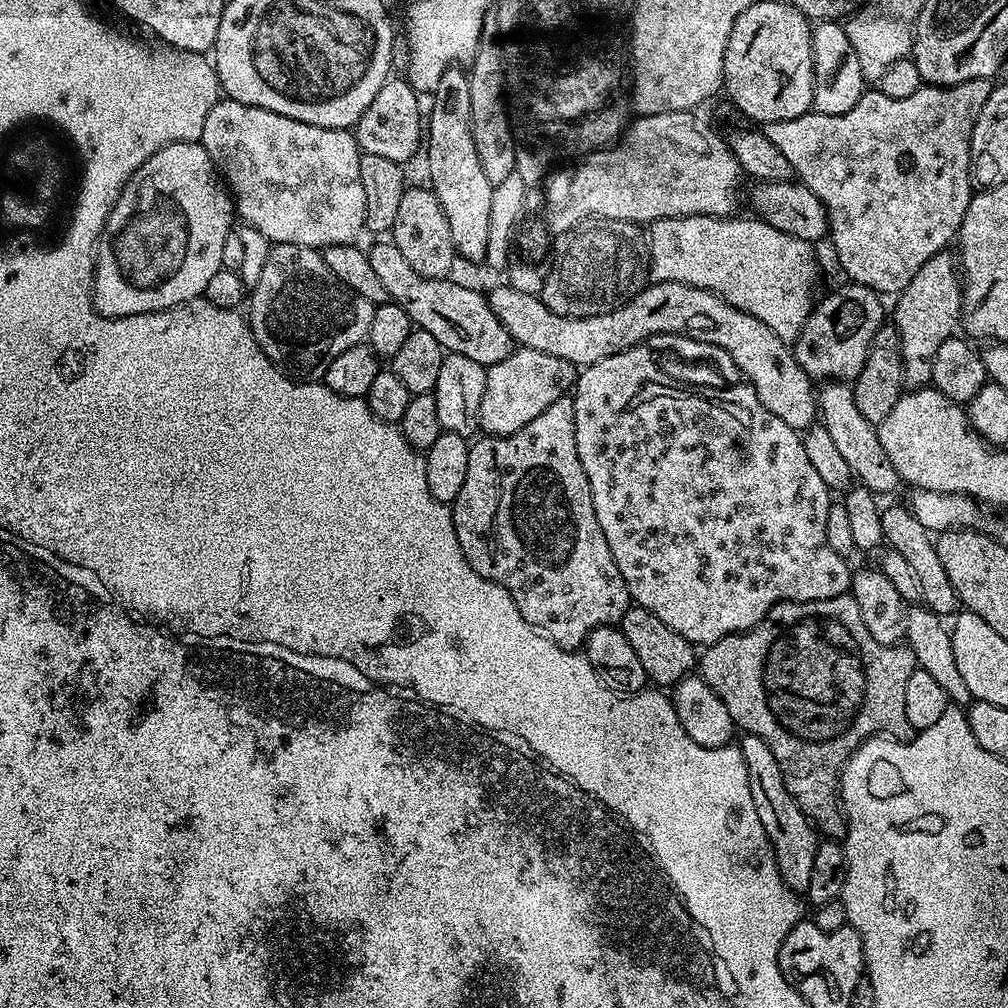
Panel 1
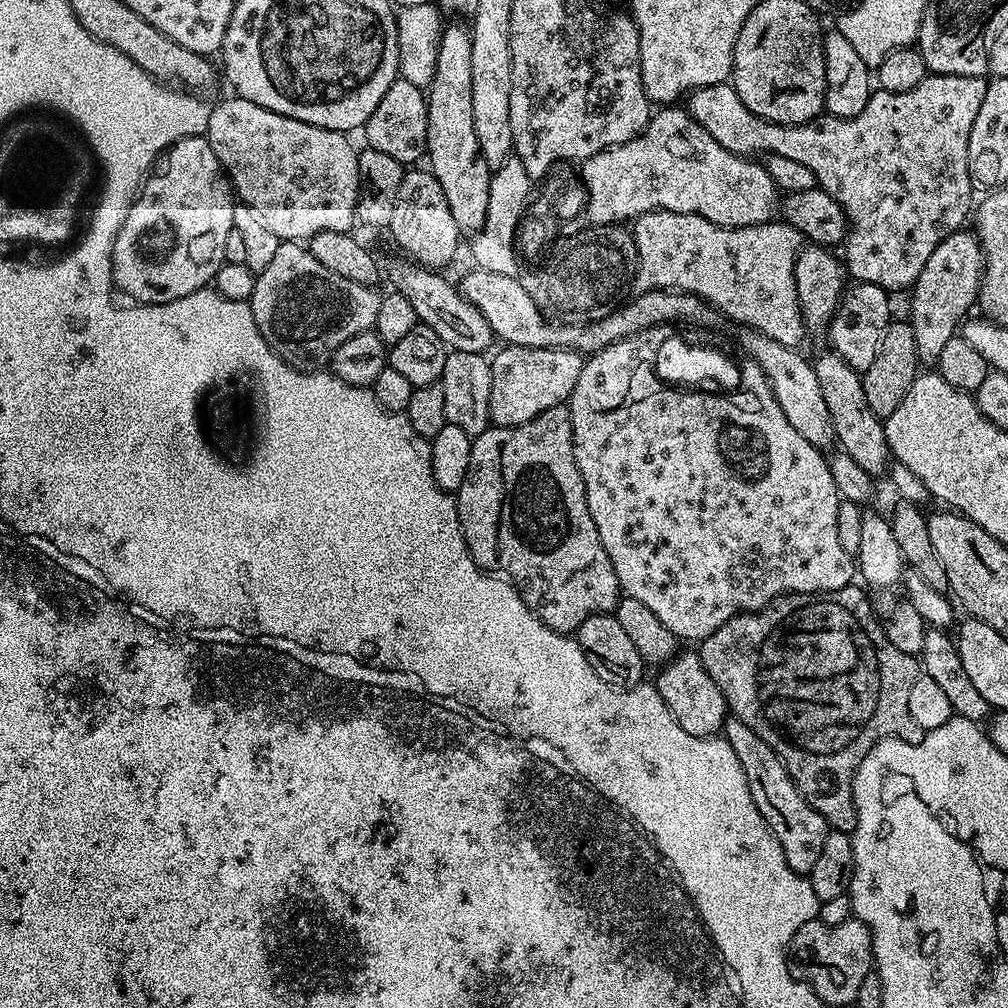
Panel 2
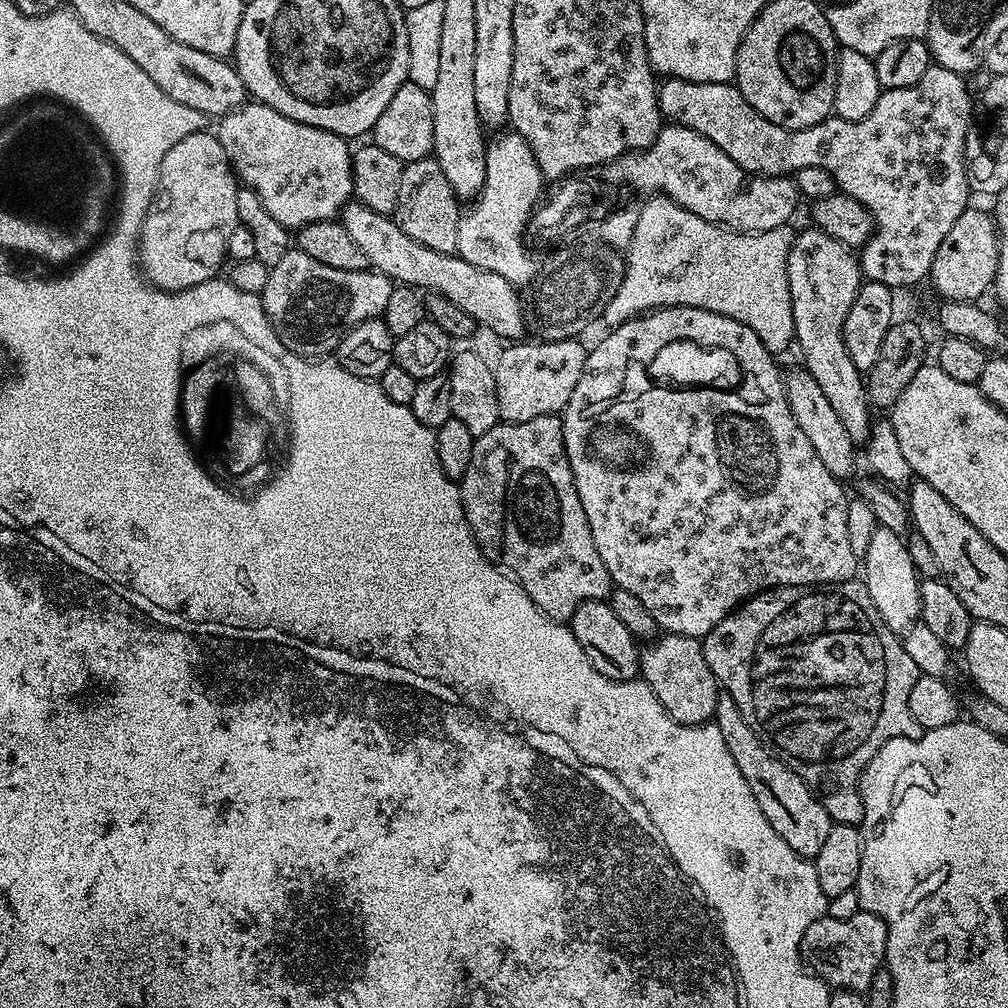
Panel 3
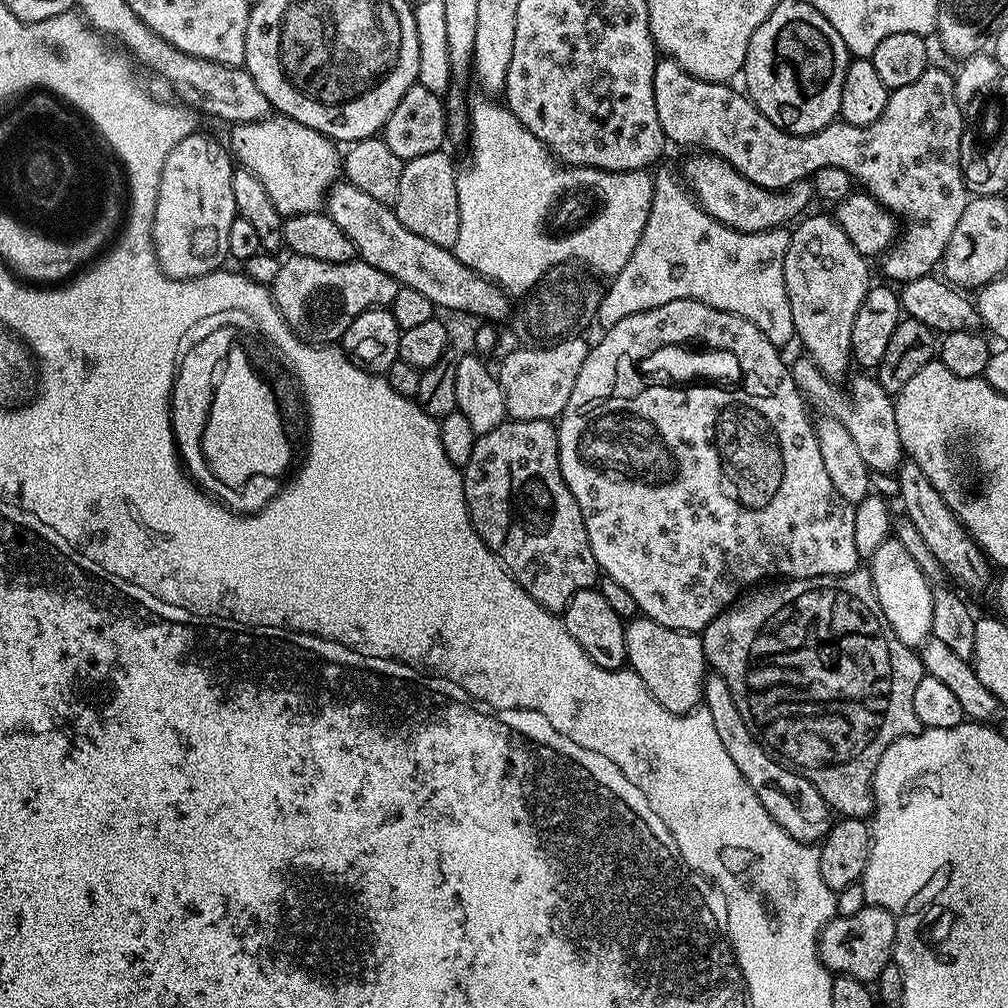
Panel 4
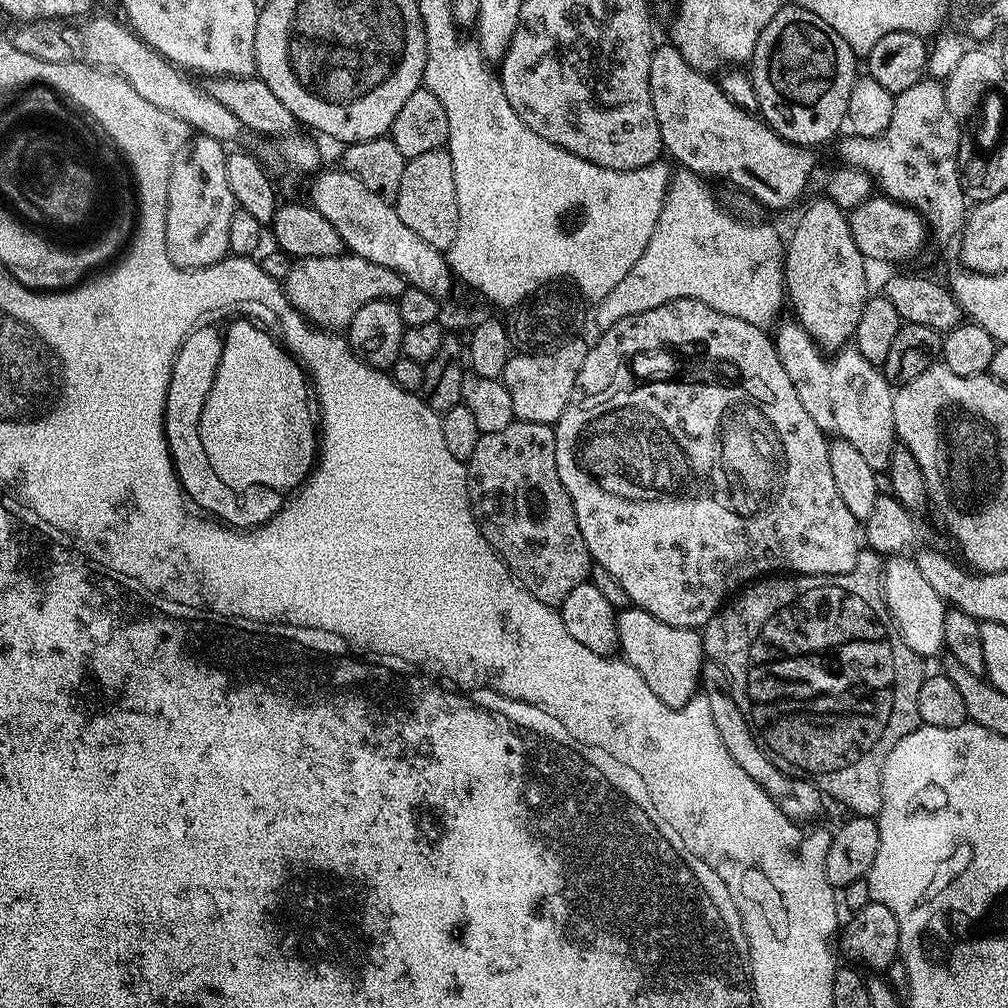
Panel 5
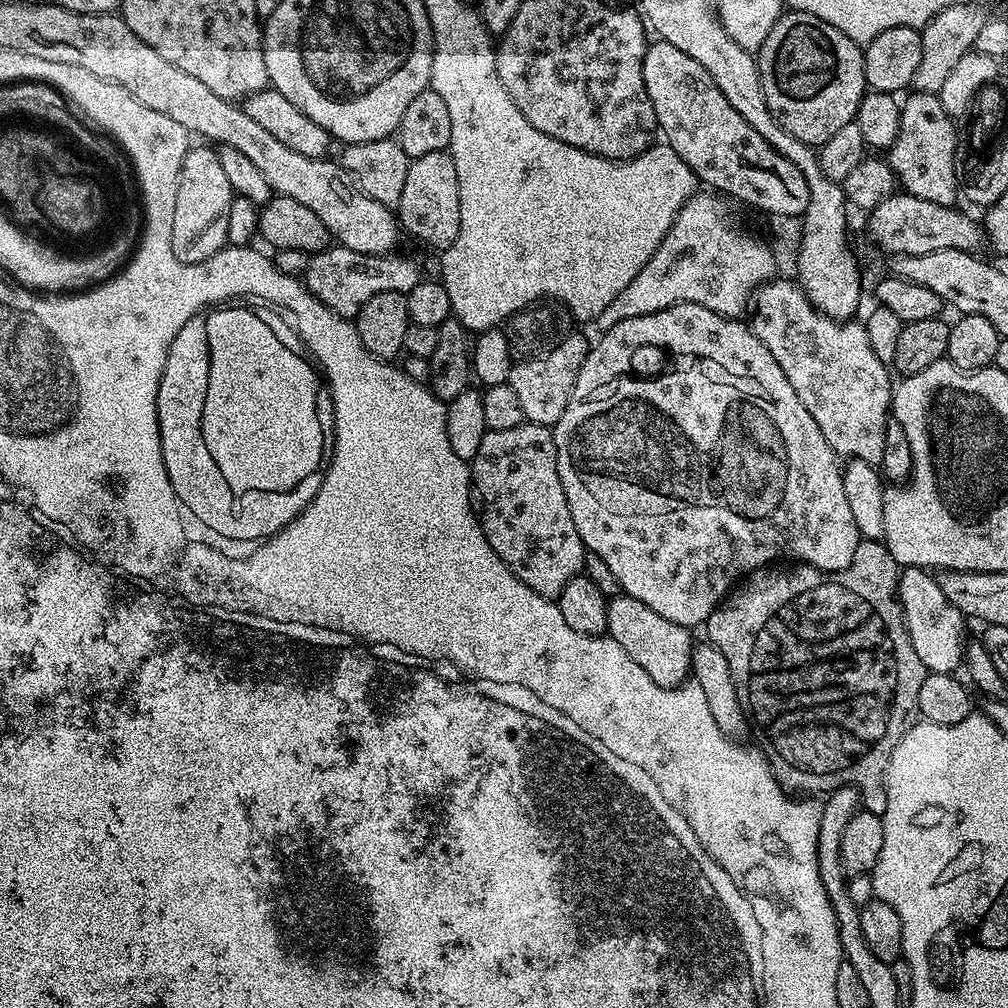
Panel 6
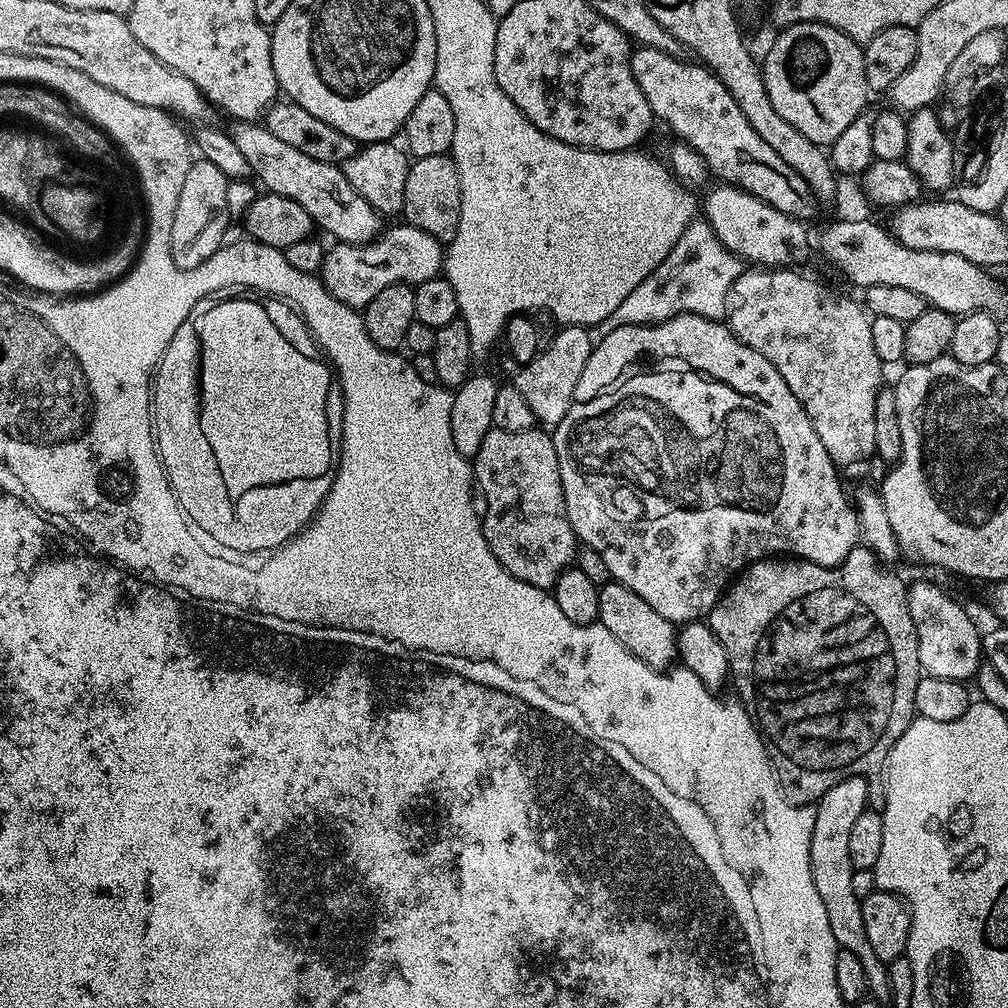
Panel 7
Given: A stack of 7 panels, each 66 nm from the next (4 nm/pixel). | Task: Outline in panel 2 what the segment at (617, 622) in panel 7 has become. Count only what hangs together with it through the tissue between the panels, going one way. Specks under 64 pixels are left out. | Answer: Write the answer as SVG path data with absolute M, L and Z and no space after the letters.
M699 651L683 652L673 656L657 671L660 673L654 677L656 689L662 702L666 702L674 722L678 722L678 726L682 726L686 734L715 737L723 729L724 722L730 715L728 703L722 690L718 690L717 684L714 683L714 678L706 674L706 666L702 666Z

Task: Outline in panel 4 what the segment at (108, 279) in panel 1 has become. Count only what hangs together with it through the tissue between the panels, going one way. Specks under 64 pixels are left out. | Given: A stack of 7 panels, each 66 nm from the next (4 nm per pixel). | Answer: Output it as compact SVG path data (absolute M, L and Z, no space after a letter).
M197 130L192 135L182 138L182 142L178 142L178 146L174 146L174 150L170 150L170 154L166 158L166 166L162 166L162 182L158 192L158 206L155 210L154 222L152 226L152 241L156 247L156 257L160 260L160 269L163 270L170 278L178 278L179 280L189 280L190 278L198 278L202 274L210 274L217 271L221 267L220 264L224 259L229 259L228 243L230 242L230 222L234 222L237 216L236 203L234 202L234 190L230 186L232 181L232 173L234 171L234 160L230 155L229 149L224 148L212 136L203 136L203 131Z

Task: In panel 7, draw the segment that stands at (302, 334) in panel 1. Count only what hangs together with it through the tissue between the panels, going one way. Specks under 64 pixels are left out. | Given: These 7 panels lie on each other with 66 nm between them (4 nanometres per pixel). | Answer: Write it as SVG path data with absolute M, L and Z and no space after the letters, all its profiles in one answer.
M407 222L393 228L385 227L370 244L333 243L324 255L324 264L318 273L320 281L338 302L363 310L381 290L395 284L413 286L441 275L446 255L445 245L435 240L426 230L418 230Z

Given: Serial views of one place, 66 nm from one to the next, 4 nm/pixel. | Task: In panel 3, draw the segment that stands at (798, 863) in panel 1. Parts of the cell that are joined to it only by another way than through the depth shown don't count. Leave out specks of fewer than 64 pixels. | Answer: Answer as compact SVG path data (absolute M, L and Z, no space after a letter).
M721 691L716 703L714 722L718 730L722 730L722 739L726 742L726 750L730 750L730 758L738 762L738 770L742 770L742 778L746 778L746 786L758 798L758 806L762 806L762 814L778 830L779 836L794 850L794 854L815 858L818 850L826 843L830 835L833 821L830 814L822 806L822 802L808 789L806 782L780 761L780 757L761 742L758 734L746 726L746 718L742 718L742 710L738 710L738 702L730 698L730 694Z

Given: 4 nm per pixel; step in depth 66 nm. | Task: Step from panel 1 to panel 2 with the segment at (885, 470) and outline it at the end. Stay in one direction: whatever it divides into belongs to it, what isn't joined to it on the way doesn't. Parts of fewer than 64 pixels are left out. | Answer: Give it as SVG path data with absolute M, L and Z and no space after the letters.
M825 350L820 357L815 357L812 369L814 374L818 374L818 386L822 389L822 399L826 402L826 410L834 426L839 451L850 454L850 458L854 458L854 462L873 478L879 477L889 449L881 417L866 406L861 373L855 372L837 352L831 350Z

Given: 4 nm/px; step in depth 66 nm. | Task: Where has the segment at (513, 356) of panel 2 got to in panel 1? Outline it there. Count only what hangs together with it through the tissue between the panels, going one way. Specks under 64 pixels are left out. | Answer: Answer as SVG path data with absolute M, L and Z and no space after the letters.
M517 347L509 356L502 358L502 362L487 365L486 388L482 390L482 402L476 415L479 431L485 436L509 436L522 430L522 426L526 426L526 422L534 422L534 418L538 418L546 406L558 402L558 398L573 387L577 375L577 369L570 362L554 358L554 354Z

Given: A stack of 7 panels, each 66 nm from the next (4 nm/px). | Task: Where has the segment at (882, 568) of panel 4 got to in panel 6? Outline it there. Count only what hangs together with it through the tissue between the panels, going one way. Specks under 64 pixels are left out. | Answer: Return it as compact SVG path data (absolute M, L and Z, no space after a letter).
M905 567L900 574L900 584L896 587L900 608L904 611L904 624L908 627L908 637L914 646L914 654L922 658L929 672L955 673L965 663L964 624L966 617L942 594L940 581L931 571L923 568Z

